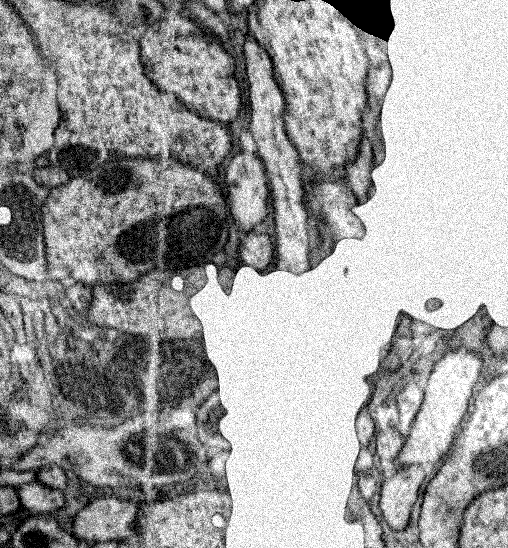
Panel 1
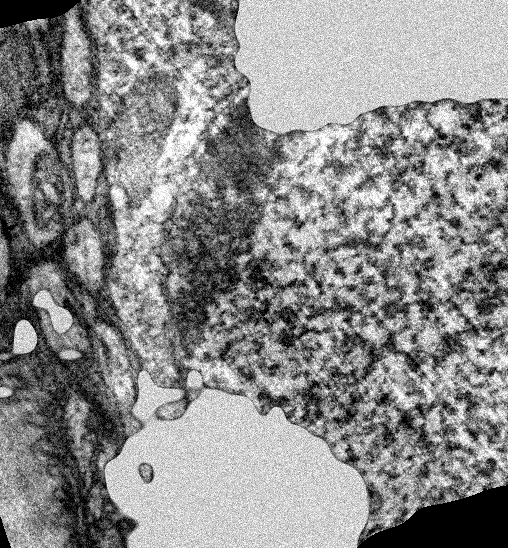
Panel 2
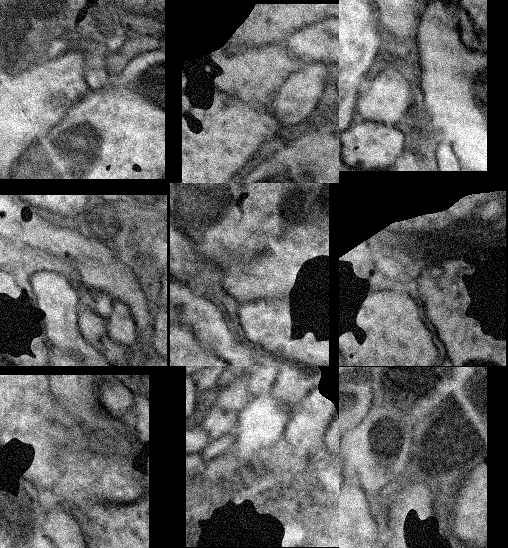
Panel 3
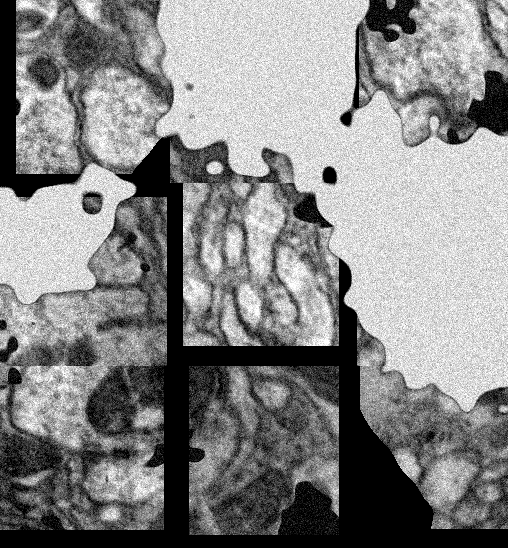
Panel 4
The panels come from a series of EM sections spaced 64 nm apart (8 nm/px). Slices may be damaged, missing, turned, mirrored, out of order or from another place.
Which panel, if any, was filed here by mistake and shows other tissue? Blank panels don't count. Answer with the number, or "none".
2

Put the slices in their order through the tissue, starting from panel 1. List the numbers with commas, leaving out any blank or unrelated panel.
1, 3, 4

